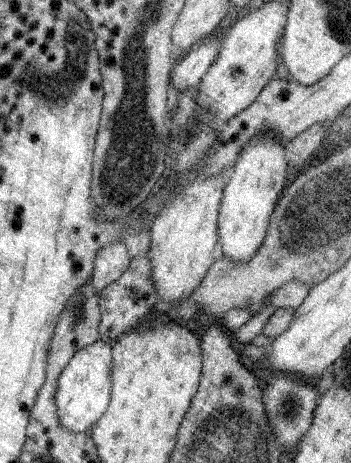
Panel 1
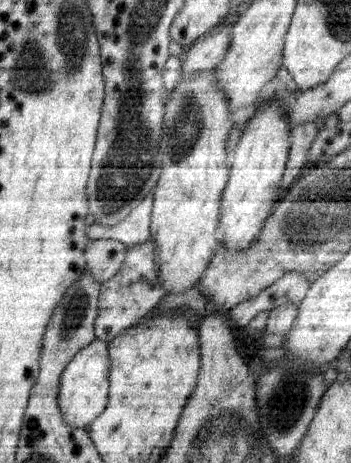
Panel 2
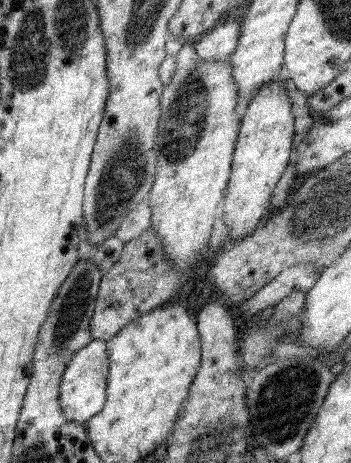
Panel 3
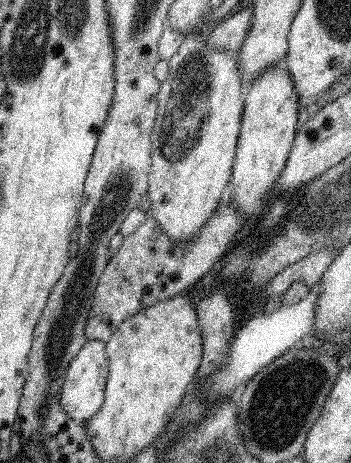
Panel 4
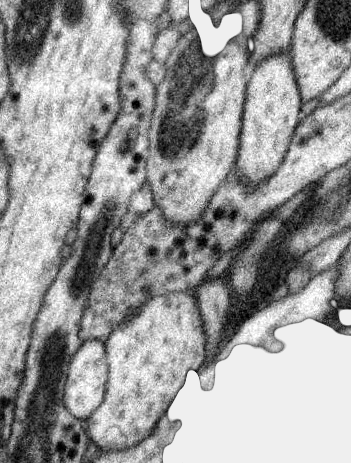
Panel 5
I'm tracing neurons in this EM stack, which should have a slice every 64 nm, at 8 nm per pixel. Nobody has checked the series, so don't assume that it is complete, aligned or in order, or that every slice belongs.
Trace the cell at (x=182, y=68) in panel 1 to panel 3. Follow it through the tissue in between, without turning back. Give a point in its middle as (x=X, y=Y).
(x=217, y=45)

